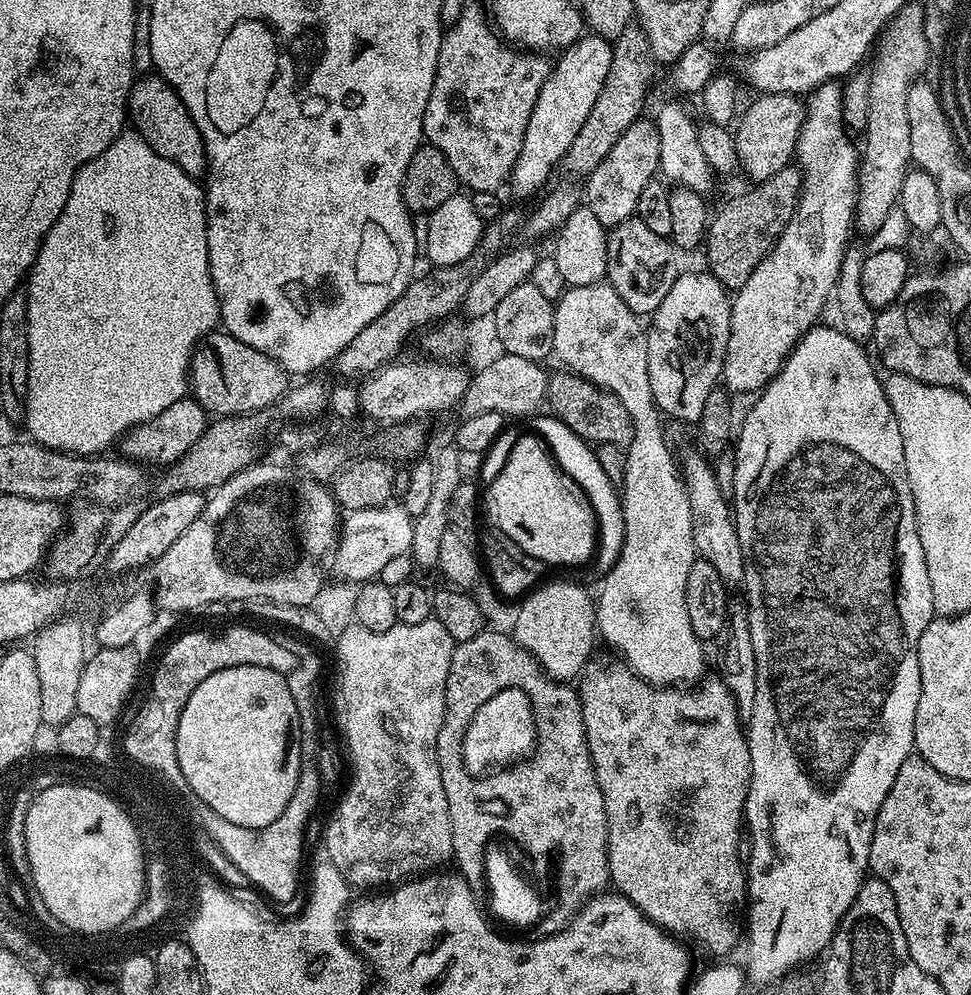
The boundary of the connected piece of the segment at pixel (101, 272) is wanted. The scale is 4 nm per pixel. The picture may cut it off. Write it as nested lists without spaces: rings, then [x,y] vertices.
[[[125,130],[120,133],[120,137],[113,142],[109,148],[102,150],[102,154],[98,154],[90,162],[86,162],[76,171],[76,177],[72,180],[70,186],[70,194],[66,206],[62,210],[62,214],[58,214],[58,218],[54,222],[54,226],[46,234],[46,238],[40,243],[40,248],[36,252],[36,261],[32,264],[32,271],[26,277],[26,291],[28,294],[28,337],[30,338],[30,378],[28,379],[28,401],[24,407],[23,423],[28,424],[28,432],[33,441],[39,445],[43,445],[47,449],[56,449],[57,452],[73,453],[78,456],[91,457],[93,454],[103,453],[103,448],[108,448],[117,443],[125,432],[131,430],[134,426],[138,426],[143,420],[154,418],[158,414],[162,414],[162,410],[166,410],[166,406],[174,406],[174,402],[185,399],[186,393],[189,391],[188,383],[188,367],[192,361],[192,351],[196,349],[197,344],[213,331],[220,324],[220,303],[216,297],[214,290],[214,282],[212,275],[208,269],[208,243],[206,242],[206,226],[208,225],[208,216],[204,213],[204,194],[205,189],[200,188],[193,177],[188,176],[178,166],[174,166],[174,162],[170,162],[166,158],[159,156],[143,138],[135,131]]]

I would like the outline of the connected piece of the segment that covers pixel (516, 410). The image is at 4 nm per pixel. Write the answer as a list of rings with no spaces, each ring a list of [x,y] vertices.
[[[499,355],[494,357],[489,364],[482,365],[477,372],[474,372],[469,381],[468,390],[460,400],[458,412],[461,417],[467,418],[487,412],[503,412],[508,418],[528,415],[531,417],[543,409],[540,407],[545,407],[549,373],[543,372],[540,369],[543,367],[530,358]]]

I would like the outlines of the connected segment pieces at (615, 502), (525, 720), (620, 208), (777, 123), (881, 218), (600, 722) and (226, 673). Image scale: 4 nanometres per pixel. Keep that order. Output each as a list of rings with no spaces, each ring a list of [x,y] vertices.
[[[540,414],[535,417],[535,420],[537,419],[536,428],[534,428],[535,435],[548,445],[549,452],[563,472],[570,474],[570,478],[574,478],[574,482],[578,482],[578,486],[586,494],[596,515],[598,543],[590,561],[590,568],[597,572],[597,577],[602,578],[611,570],[614,562],[618,562],[618,554],[622,550],[622,542],[624,541],[624,519],[620,509],[617,485],[612,484],[610,478],[606,478],[602,466],[598,466],[598,458],[588,441],[570,431],[566,424],[556,419],[555,415],[544,415]]]
[[[507,688],[480,706],[471,719],[463,740],[463,762],[469,773],[479,776],[490,768],[504,768],[527,759],[535,749],[535,742],[536,720],[529,698],[522,690]]]
[[[647,118],[635,120],[626,130],[626,134],[622,134],[622,138],[614,142],[610,154],[606,154],[606,158],[602,158],[602,162],[598,162],[595,170],[583,181],[582,196],[586,207],[594,210],[598,222],[602,222],[609,230],[633,219],[638,197],[642,195],[646,182],[650,182],[657,175],[659,167],[660,151],[655,123]]]
[[[781,92],[760,94],[755,98],[757,100],[745,110],[744,117],[739,117],[734,135],[739,171],[744,171],[752,182],[759,182],[778,174],[778,170],[793,163],[796,139],[804,121],[805,105],[797,97],[784,96]]]
[[[910,2],[901,9],[901,18],[896,24],[885,25],[875,45],[872,60],[872,72],[868,76],[870,98],[868,99],[868,125],[862,130],[862,159],[858,164],[858,179],[856,182],[856,211],[854,213],[854,228],[858,233],[865,232],[872,236],[888,220],[888,215],[900,203],[900,191],[906,174],[910,171],[912,155],[910,154],[910,117],[906,115],[905,92],[911,76],[916,76],[916,70],[924,63],[925,43],[920,31],[920,13],[924,10],[919,3]]]
[[[611,658],[605,664],[593,663],[591,667],[583,673],[582,679],[578,684],[578,691],[580,693],[580,701],[582,702],[582,720],[584,722],[584,729],[586,730],[586,742],[590,750],[590,758],[594,762],[594,774],[598,778],[598,786],[602,790],[602,798],[604,799],[604,809],[606,810],[606,822],[608,823],[608,878],[611,887],[615,889],[619,895],[625,896],[628,901],[634,906],[638,906],[638,910],[642,910],[642,914],[646,919],[654,921],[659,928],[664,929],[665,932],[677,937],[683,938],[685,941],[693,940],[700,948],[705,948],[712,956],[720,956],[716,958],[724,958],[728,951],[736,944],[736,939],[741,939],[742,936],[742,909],[746,904],[746,864],[742,859],[740,860],[740,836],[742,840],[742,829],[745,827],[744,823],[744,807],[746,806],[746,794],[750,790],[750,778],[752,777],[752,767],[750,766],[750,750],[748,749],[748,738],[746,735],[745,725],[740,719],[740,712],[736,708],[734,698],[730,694],[730,690],[725,686],[724,681],[719,678],[705,678],[695,686],[657,686],[648,683],[642,677],[636,675],[627,664],[621,662],[619,659]]]
[[[230,666],[198,682],[176,723],[176,750],[190,790],[226,822],[252,828],[274,822],[288,808],[302,771],[300,711],[294,706],[285,673],[262,666]]]

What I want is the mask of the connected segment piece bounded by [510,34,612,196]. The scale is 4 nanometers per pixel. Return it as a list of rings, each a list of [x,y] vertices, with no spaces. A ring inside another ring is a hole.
[[[584,34],[556,58],[538,94],[538,102],[534,102],[534,110],[526,126],[526,138],[512,171],[510,188],[520,196],[534,195],[563,161],[574,138],[578,138],[582,122],[586,122],[594,102],[598,102],[598,94],[602,94],[602,82],[606,82],[606,74],[610,71],[612,45],[601,36]]]

